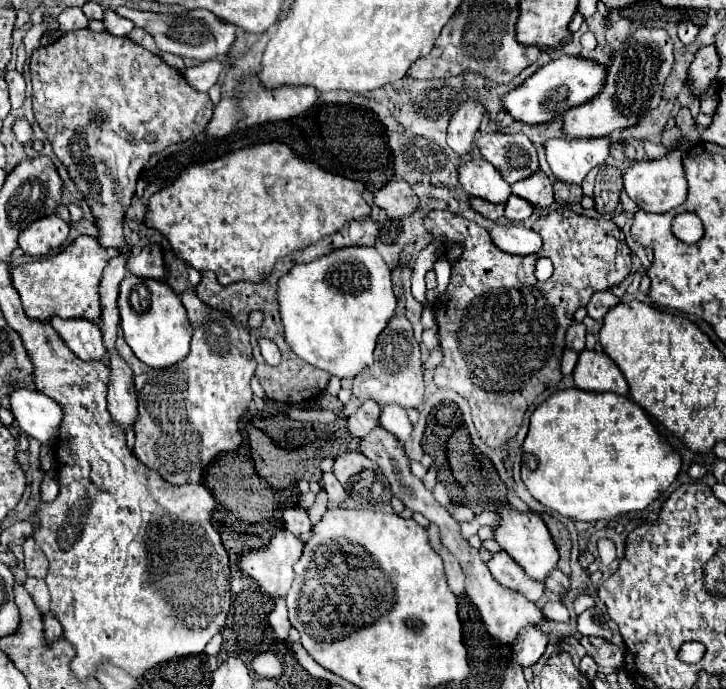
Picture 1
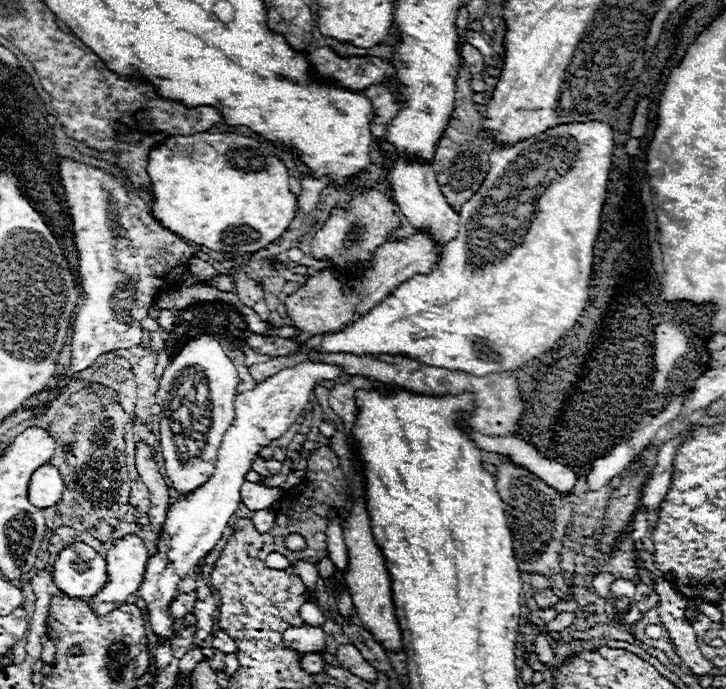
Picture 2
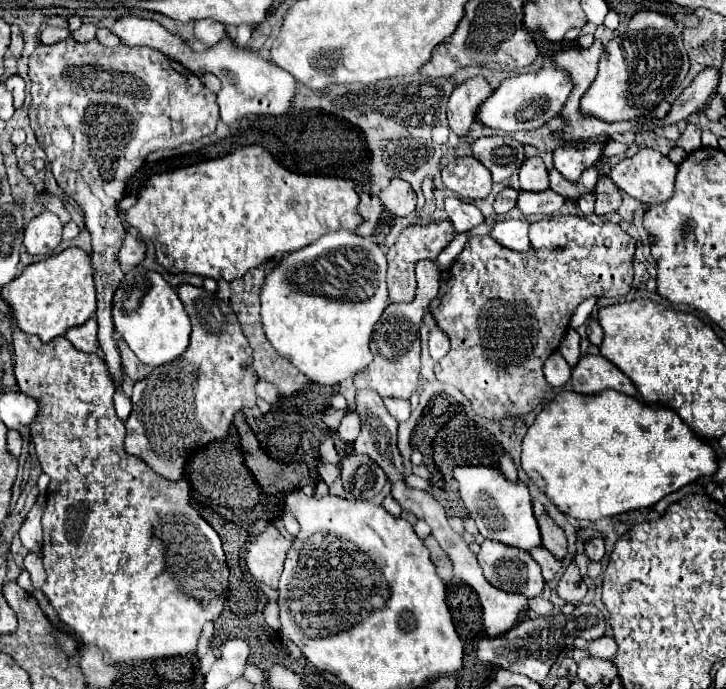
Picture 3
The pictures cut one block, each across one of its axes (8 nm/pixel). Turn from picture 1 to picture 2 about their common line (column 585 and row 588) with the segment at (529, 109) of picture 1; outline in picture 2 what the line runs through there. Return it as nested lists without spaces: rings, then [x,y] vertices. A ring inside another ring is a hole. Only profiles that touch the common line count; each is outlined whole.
[[[74,542],[62,548],[50,574],[56,588],[72,598],[96,596],[108,578],[106,560],[84,542]]]

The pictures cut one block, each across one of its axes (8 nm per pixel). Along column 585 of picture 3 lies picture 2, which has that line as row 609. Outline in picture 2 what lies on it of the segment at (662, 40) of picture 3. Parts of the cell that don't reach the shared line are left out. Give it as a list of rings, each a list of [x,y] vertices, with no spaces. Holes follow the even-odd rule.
[[[128,534],[120,540],[114,542],[114,546],[108,550],[106,554],[106,564],[108,564],[108,580],[104,584],[104,588],[94,596],[94,598],[88,598],[90,606],[94,608],[94,612],[98,616],[104,616],[112,610],[116,610],[118,606],[126,604],[128,596],[132,596],[138,586],[142,584],[144,580],[144,568],[146,568],[146,562],[148,562],[148,550],[144,546],[144,540],[136,534]]]

